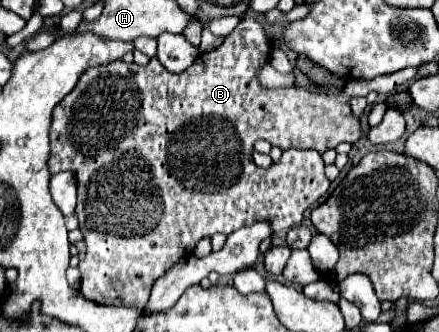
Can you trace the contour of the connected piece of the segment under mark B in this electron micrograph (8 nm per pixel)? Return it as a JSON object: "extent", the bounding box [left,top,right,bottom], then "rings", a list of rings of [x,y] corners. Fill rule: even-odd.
{"extent":[49,17,417,309],"rings":[[[245,17],[237,29],[227,35],[225,43],[209,53],[201,53],[195,63],[191,67],[187,67],[187,71],[183,73],[169,73],[157,57],[153,57],[147,65],[137,65],[137,63],[125,63],[125,61],[113,61],[101,67],[93,67],[89,71],[85,71],[79,79],[79,83],[75,85],[75,89],[53,109],[53,123],[51,123],[51,131],[49,131],[49,139],[51,139],[51,153],[49,153],[49,171],[75,171],[77,175],[77,219],[79,219],[79,229],[83,231],[83,239],[87,243],[87,251],[85,251],[85,259],[83,263],[79,263],[79,271],[81,271],[81,287],[79,291],[83,293],[83,297],[87,297],[89,301],[95,303],[105,303],[105,305],[127,305],[127,307],[137,307],[143,309],[149,301],[149,293],[153,283],[167,271],[171,269],[179,259],[187,257],[193,253],[195,245],[199,239],[203,237],[211,237],[215,233],[233,233],[245,225],[253,225],[261,219],[269,219],[273,225],[273,231],[279,233],[283,229],[291,229],[295,225],[301,223],[305,209],[309,209],[317,199],[321,199],[327,189],[329,189],[329,179],[323,173],[323,159],[319,153],[325,153],[327,149],[335,149],[339,143],[347,141],[347,143],[357,143],[361,139],[361,123],[357,117],[353,117],[349,101],[353,97],[363,97],[371,91],[377,93],[391,93],[395,87],[399,87],[401,83],[407,83],[411,79],[415,79],[417,69],[409,67],[409,69],[401,69],[397,73],[391,75],[381,75],[375,77],[371,81],[365,79],[351,79],[345,83],[345,87],[341,89],[341,93],[319,93],[319,91],[307,91],[303,87],[281,87],[281,89],[265,89],[259,85],[257,81],[257,67],[263,65],[267,61],[271,53],[271,43],[269,37],[265,33],[265,29],[251,17]],[[257,139],[267,139],[271,145],[277,145],[279,149],[289,149],[285,151],[283,159],[273,163],[267,169],[259,169],[253,163],[253,145]]]}

